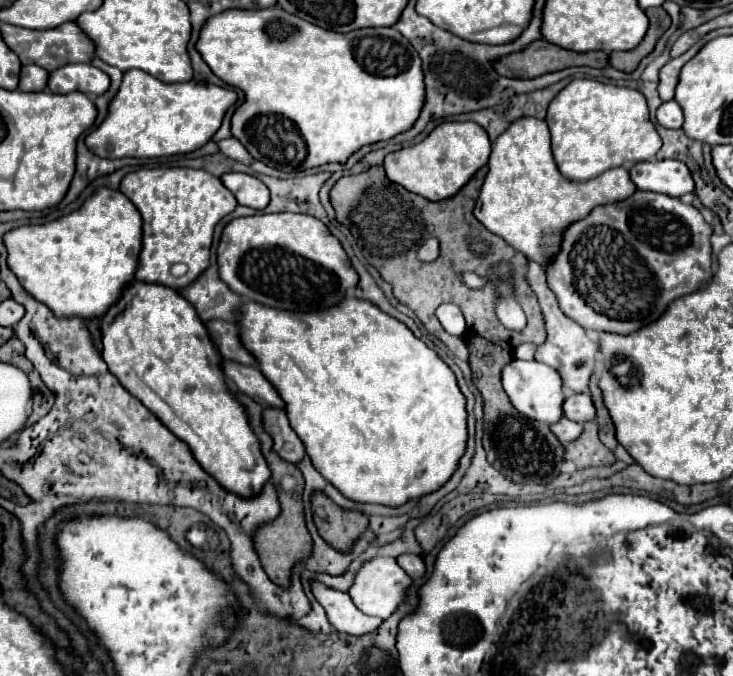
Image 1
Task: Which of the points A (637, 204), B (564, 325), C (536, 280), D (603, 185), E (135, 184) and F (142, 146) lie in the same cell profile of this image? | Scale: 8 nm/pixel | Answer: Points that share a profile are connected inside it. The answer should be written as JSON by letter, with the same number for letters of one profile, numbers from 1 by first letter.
{"A":1,"B":2,"C":2,"D":3,"E":4,"F":5}

